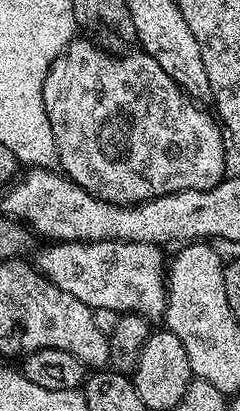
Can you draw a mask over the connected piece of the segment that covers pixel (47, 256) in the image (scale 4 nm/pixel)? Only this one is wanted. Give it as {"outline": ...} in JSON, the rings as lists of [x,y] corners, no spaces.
{"outline":[[[58,241],[56,243],[46,244],[46,249],[38,248],[37,261],[35,260],[35,268],[50,281],[55,283],[55,287],[59,287],[63,291],[67,291],[67,295],[75,295],[75,299],[79,299],[83,303],[87,303],[90,309],[110,309],[117,314],[122,313],[138,313],[150,319],[161,319],[165,315],[165,294],[167,292],[167,257],[164,257],[162,246],[152,245],[151,243],[135,243],[134,241]]]}

